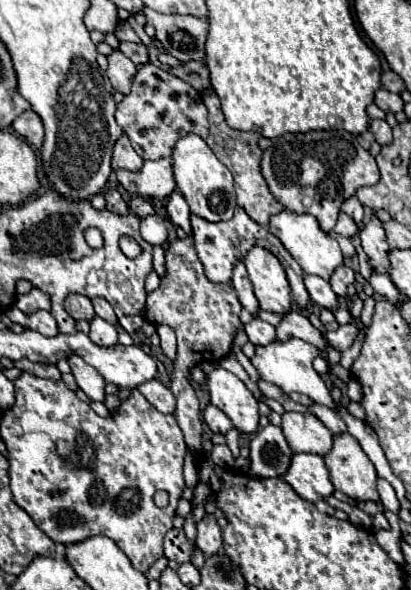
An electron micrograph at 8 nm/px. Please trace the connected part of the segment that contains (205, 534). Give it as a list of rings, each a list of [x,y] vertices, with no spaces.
[[[207,513],[199,523],[197,523],[197,547],[203,551],[203,553],[219,553],[219,549],[223,547],[223,537],[221,537],[221,527],[215,519],[215,515]]]

